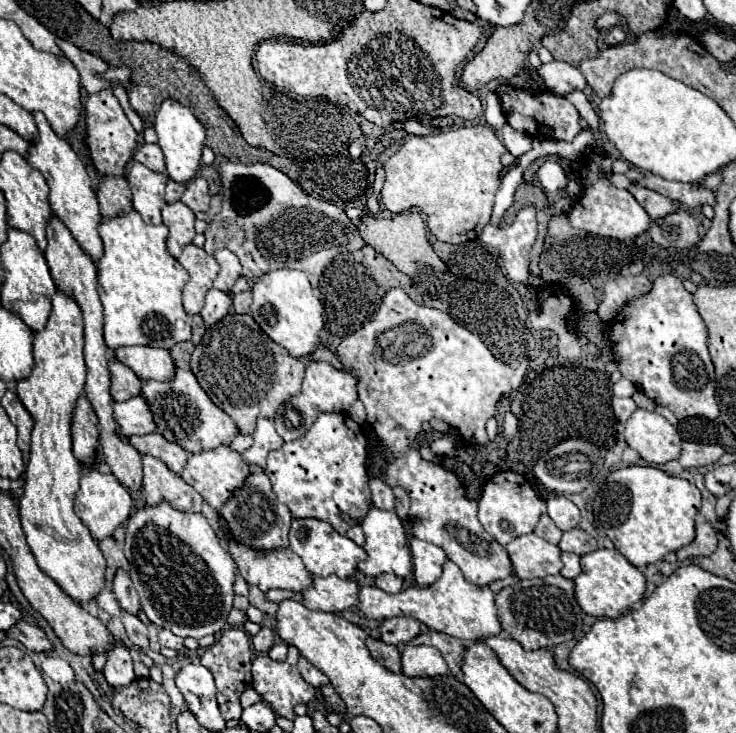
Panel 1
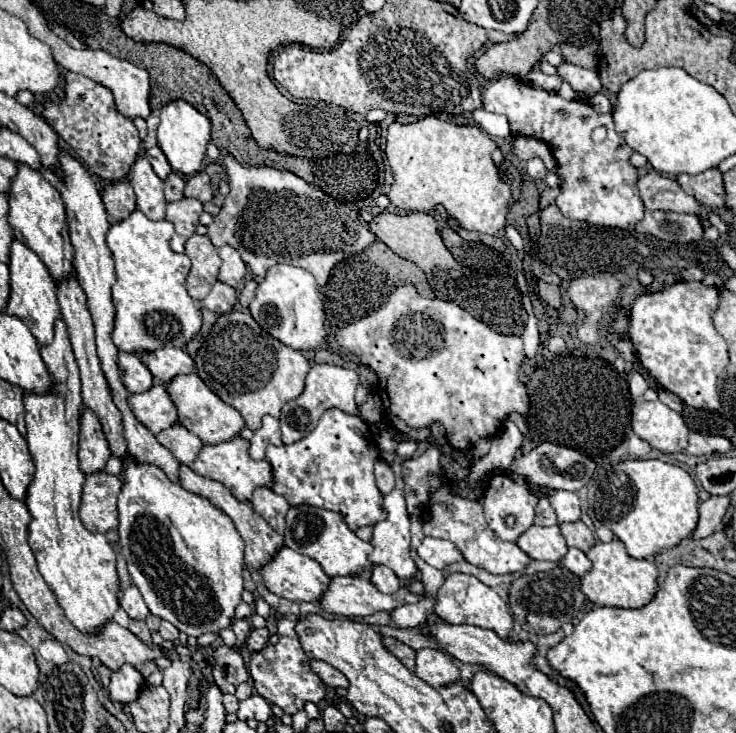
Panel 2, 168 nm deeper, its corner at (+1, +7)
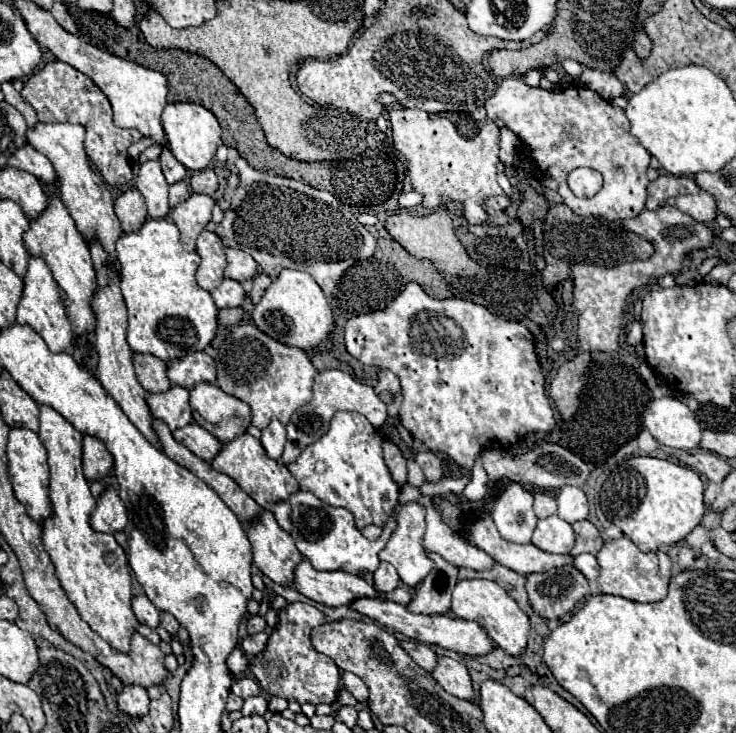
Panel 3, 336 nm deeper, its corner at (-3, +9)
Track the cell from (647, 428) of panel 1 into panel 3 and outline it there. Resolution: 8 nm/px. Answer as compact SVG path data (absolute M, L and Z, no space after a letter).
M675 398L651 400L643 412L643 426L659 444L669 448L691 450L701 440L701 426L695 414Z

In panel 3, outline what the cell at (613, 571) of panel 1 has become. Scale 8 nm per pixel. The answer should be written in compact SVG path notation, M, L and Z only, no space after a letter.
M627 536L607 542L597 552L597 562L601 566L597 584L603 594L621 596L633 602L659 602L667 596L667 584L671 578L671 560L665 552L641 552Z

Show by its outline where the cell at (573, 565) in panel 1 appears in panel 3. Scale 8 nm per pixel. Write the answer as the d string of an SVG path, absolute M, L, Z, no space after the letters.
M579 554L573 564L589 582L593 582L599 574L599 564L597 564L597 558L593 554Z

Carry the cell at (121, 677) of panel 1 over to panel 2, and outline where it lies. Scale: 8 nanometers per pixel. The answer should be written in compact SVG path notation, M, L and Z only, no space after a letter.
M125 664L119 672L113 672L111 676L111 684L109 684L109 694L111 700L117 704L129 704L133 700L137 700L139 690L143 688L143 676L139 670L131 668L129 664Z

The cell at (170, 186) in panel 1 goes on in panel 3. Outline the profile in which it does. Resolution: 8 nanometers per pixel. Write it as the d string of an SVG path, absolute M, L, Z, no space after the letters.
M175 182L169 186L169 206L171 208L185 202L189 196L191 196L191 188L187 182Z

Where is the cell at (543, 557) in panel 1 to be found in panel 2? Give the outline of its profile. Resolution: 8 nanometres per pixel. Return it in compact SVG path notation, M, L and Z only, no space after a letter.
M531 526L521 538L517 546L527 552L533 560L561 560L567 554L565 538L561 536L559 526Z

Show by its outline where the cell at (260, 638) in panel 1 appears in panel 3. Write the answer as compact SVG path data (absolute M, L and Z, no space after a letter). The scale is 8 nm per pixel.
M267 630L257 632L257 634L249 634L249 636L241 642L241 650L243 650L247 656L255 656L255 654L259 654L259 652L267 646L267 640L269 640L269 632L267 632Z

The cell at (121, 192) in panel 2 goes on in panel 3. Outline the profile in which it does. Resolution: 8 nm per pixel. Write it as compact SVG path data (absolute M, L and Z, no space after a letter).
M131 188L131 190L123 192L121 196L117 196L113 208L115 208L115 214L125 232L139 230L141 224L147 220L145 200L137 188Z

